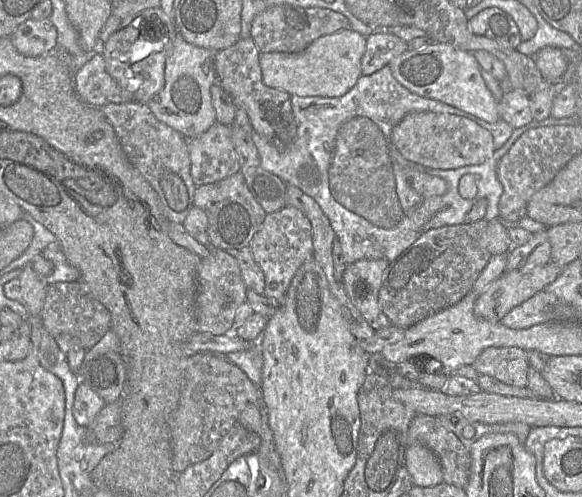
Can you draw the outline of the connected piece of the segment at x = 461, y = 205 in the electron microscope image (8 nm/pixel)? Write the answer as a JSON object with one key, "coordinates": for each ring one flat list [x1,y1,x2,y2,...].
{"coordinates":[[389,66,371,75,361,75,355,86,341,97,291,95,291,104,297,133,295,139,284,149,277,148,257,132,252,132,252,140,258,150,261,166,287,184,298,187,320,205,341,243,344,259,348,265,361,259,385,259,392,262,428,230,468,223,467,214,478,201,472,202,474,198,466,199,460,195,459,181,465,174,474,174,477,177,477,174,482,172,463,173,458,168,426,168,429,174,446,181,448,185,446,193,440,196,424,196,412,187,409,181,409,163,414,162,402,156,391,137,394,126,407,114,436,112,465,117,491,132,495,149,505,144,514,129,502,119,489,123,442,101,412,93,395,79]]}

